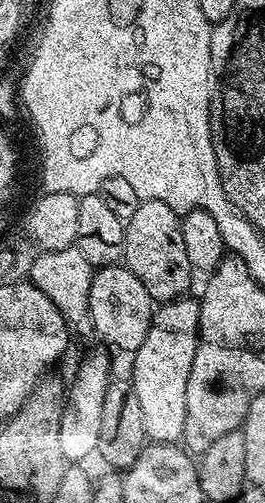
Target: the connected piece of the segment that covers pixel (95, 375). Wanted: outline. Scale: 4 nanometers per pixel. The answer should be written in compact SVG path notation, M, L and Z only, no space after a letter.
M91 351L80 361L79 368L75 371L75 380L69 383L69 390L65 395L57 438L61 457L71 465L82 464L82 459L94 456L99 450L97 436L101 433L102 402L105 401L105 389L113 382L111 359L106 355L108 352L103 351Z

